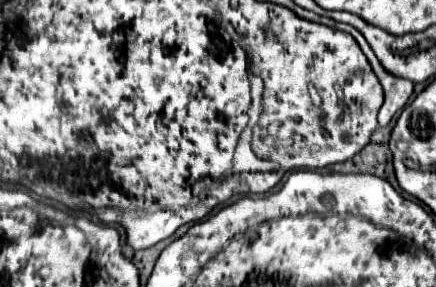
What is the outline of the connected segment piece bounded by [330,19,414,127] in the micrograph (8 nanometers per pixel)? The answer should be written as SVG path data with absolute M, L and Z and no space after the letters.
M330 19L330 27L332 27L332 29L340 29L340 31L344 31L344 33L350 33L350 35L358 41L358 45L360 45L360 49L364 51L364 55L368 57L368 61L370 61L370 65L372 65L376 77L380 79L380 85L384 87L384 105L380 107L378 123L380 123L382 127L388 125L390 119L396 115L396 111L400 111L400 109L406 105L406 101L410 99L412 89L414 89L414 83L408 81L408 79L400 79L400 77L390 75L388 71L384 71L384 67L382 67L380 61L376 59L374 51L372 51L370 45L366 43L364 35L360 35L352 25L344 25L344 23L338 23L338 21L332 21L332 19Z

